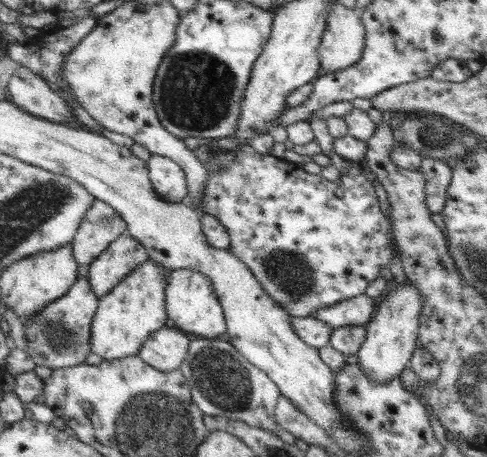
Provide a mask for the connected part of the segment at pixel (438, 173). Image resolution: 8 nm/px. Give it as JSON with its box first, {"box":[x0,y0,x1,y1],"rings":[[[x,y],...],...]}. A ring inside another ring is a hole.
{"box":[420,157,454,215],"rings":[[[429,157],[422,159],[420,170],[427,179],[427,205],[431,213],[441,215],[447,201],[447,192],[454,178],[453,167]]]}

